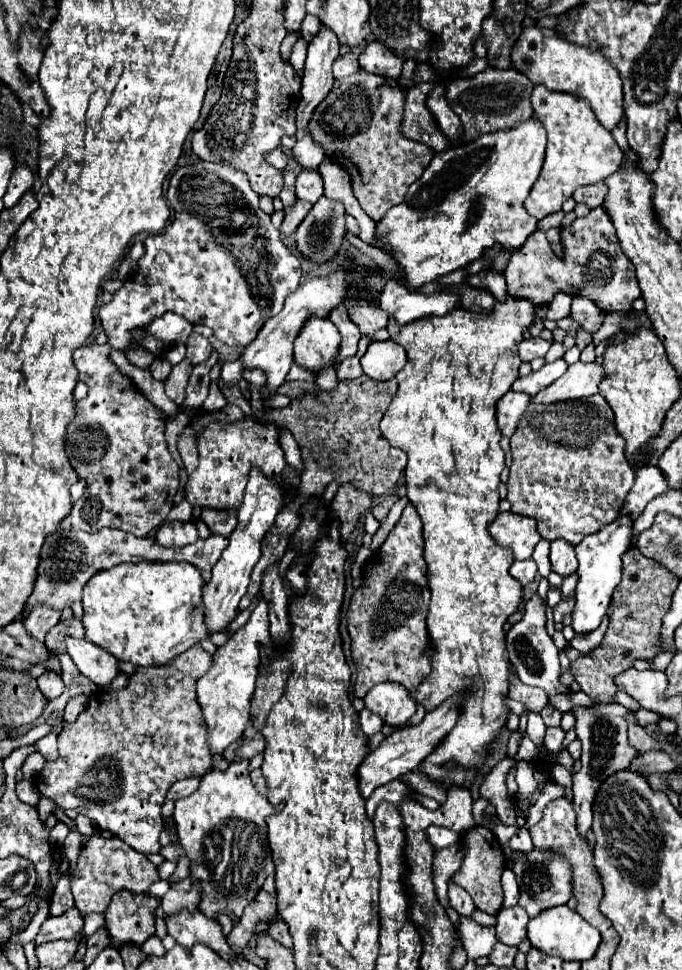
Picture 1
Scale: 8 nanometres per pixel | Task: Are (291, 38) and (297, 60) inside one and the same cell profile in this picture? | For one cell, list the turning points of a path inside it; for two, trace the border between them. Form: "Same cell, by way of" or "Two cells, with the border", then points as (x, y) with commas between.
Two cells, with the border (289, 62), (294, 45), (296, 44), (296, 41), (299, 40), (300, 37)

